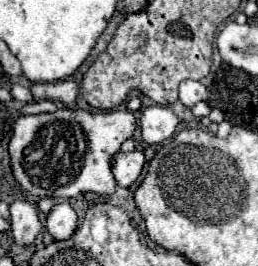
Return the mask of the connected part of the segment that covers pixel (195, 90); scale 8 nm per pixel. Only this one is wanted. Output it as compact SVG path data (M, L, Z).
M183 80L179 84L179 100L187 106L187 108L193 108L193 104L201 102L201 100L207 100L209 98L209 90L201 84L201 82L195 82L195 80Z

